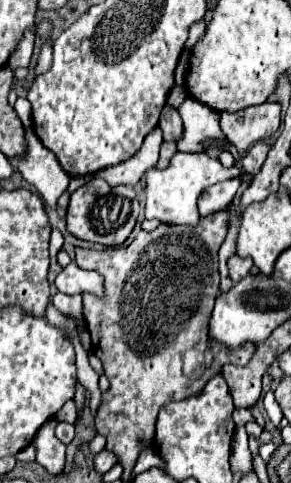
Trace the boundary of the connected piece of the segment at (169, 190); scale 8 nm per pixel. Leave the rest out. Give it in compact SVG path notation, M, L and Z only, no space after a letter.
M176 153L166 169L150 169L146 173L146 219L158 219L166 225L196 225L200 223L198 197L206 187L244 174L232 166L224 168L218 159L206 153Z

